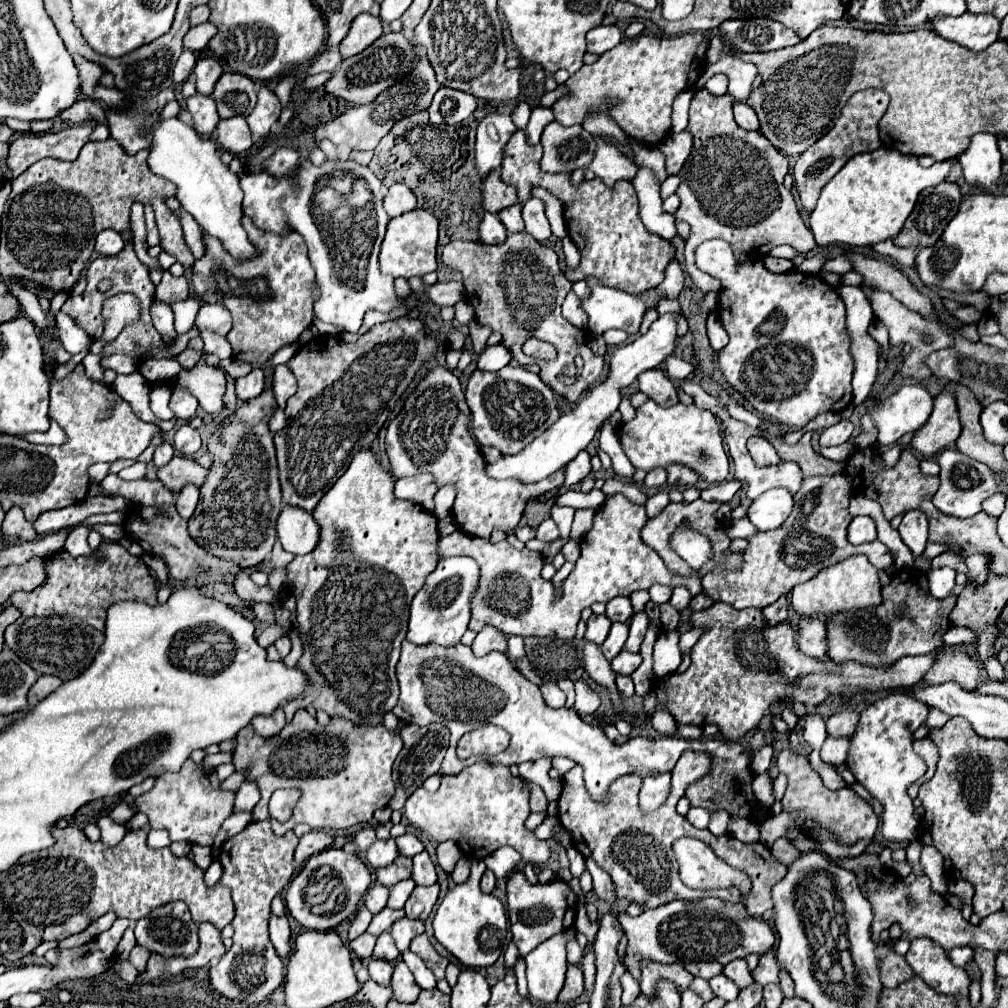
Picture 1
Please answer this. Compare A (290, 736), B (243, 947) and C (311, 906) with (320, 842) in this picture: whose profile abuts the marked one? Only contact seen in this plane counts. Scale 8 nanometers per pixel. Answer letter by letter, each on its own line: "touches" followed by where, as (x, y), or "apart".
A: touches (323, 829)
B: touches (295, 849)
C: touches (314, 855)

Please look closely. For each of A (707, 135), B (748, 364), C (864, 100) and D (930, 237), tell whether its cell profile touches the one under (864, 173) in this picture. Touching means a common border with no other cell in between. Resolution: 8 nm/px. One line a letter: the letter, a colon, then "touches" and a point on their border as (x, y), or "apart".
A: touches (815, 241)
B: touches (808, 273)
C: touches (839, 170)
D: touches (915, 204)

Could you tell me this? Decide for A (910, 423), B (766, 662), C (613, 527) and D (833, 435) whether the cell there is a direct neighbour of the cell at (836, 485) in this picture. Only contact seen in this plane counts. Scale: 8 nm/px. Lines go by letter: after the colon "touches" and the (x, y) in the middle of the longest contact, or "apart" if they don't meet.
A: apart
B: touches (736, 607)
C: touches (701, 584)
D: apart

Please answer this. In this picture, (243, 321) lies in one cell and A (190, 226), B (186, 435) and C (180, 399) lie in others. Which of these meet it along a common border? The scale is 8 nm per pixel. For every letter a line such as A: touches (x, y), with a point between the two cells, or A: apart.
A: touches (203, 245)
B: apart
C: apart

